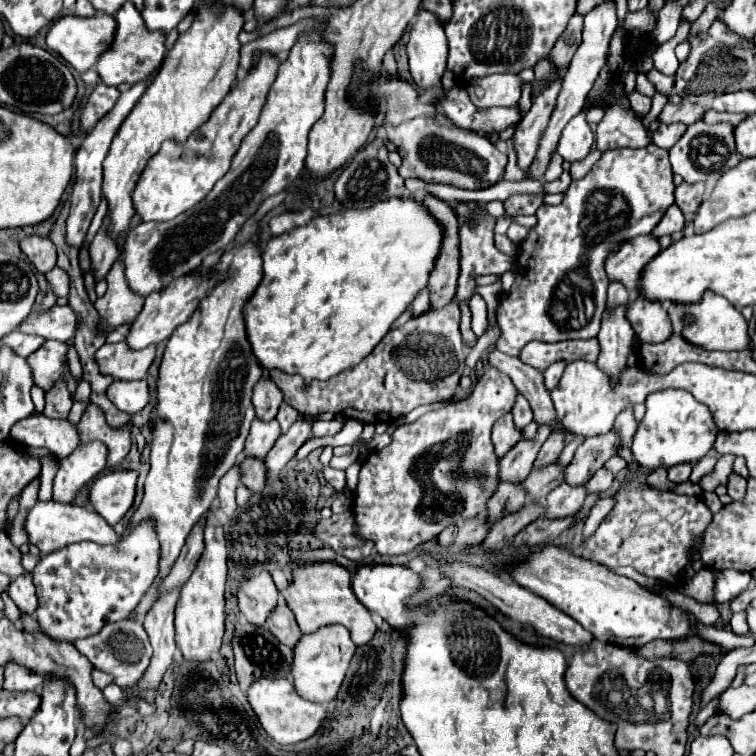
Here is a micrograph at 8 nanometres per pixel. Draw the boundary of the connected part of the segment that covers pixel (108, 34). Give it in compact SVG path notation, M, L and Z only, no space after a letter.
M98 12L94 16L76 16L76 14L64 14L58 16L46 32L46 46L54 52L58 52L66 62L70 62L78 72L86 72L88 68L92 68L100 56L100 52L104 52L114 36L116 30L116 22L114 16Z

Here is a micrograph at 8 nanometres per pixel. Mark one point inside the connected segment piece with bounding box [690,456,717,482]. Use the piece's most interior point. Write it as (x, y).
(705, 465)

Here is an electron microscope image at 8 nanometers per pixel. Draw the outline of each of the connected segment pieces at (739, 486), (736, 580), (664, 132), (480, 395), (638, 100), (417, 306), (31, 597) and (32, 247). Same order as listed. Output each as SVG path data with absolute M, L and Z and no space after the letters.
M732 474L728 480L728 494L732 500L742 500L746 496L746 480Z
M720 570L714 572L714 604L724 604L734 600L740 592L744 592L750 584L748 572L732 572L732 570Z
M660 124L660 128L656 132L652 132L652 142L660 148L670 150L672 144L676 144L676 140L680 140L684 130L686 130L684 124Z
M486 368L484 376L478 380L474 392L472 392L468 398L464 398L464 400L458 402L458 404L444 406L444 408L440 408L440 410L428 412L428 414L420 416L416 422L412 422L412 424L404 424L404 426L396 428L396 430L392 432L392 444L386 446L386 448L382 448L380 452L370 452L368 458L366 458L366 462L364 462L362 468L360 468L358 488L356 488L354 504L352 504L356 522L358 522L358 536L360 536L362 540L374 542L378 554L398 556L398 554L408 554L408 552L412 552L414 548L422 546L422 544L428 542L428 540L434 540L446 526L450 526L450 524L454 524L454 522L458 522L458 520L470 520L470 518L478 516L478 514L482 514L482 512L486 510L486 500L488 500L488 498L492 496L492 492L496 492L496 488L498 488L498 480L496 480L496 476L498 476L498 458L496 458L494 448L492 448L492 444L490 444L490 428L492 428L492 424L494 424L500 416L504 416L506 412L512 410L512 404L514 404L516 396L518 396L518 390L516 390L516 386L512 384L512 380L510 380L504 372L500 372L498 368Z
M634 92L634 94L628 96L628 100L630 100L630 104L632 104L632 110L634 110L638 116L644 118L644 116L650 112L650 104L652 104L652 100L650 100L648 96L642 96L642 94Z
M424 288L412 303L412 318L417 317L429 309L429 289Z
M30 574L12 580L12 584L8 588L8 596L14 600L18 610L26 616L34 614L38 608L38 598L36 598L36 590L34 590Z
M28 236L20 242L22 252L28 256L28 260L36 266L38 272L46 274L56 266L54 260L54 244L46 236Z

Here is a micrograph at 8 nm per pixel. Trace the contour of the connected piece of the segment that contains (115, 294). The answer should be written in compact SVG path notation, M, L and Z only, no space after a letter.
M116 258L108 276L108 290L104 296L100 296L94 306L102 320L102 332L114 330L118 324L136 320L138 312L142 310L144 298L140 298L126 282L124 276L124 258Z

